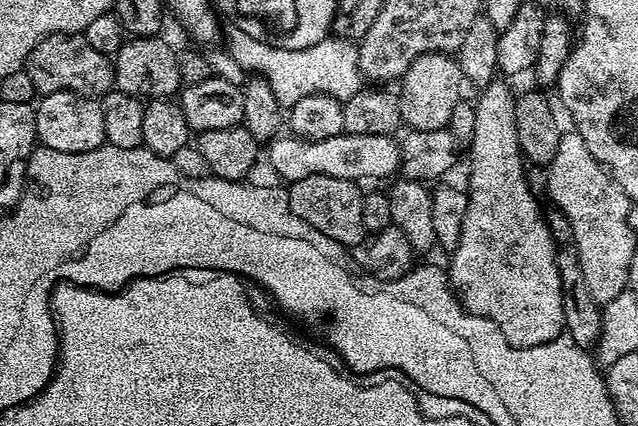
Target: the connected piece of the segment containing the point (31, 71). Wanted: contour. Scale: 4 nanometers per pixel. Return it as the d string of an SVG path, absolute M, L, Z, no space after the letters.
M53 34L41 38L28 55L27 72L40 94L72 92L78 96L100 98L114 84L113 61L105 53L94 50L94 46L90 46L87 39L76 34Z

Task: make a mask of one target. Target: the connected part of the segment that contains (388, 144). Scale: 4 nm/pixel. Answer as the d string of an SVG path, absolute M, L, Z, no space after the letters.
M345 131L334 138L325 140L305 140L295 134L281 134L271 141L266 148L266 160L268 164L284 179L284 182L310 178L314 174L326 174L330 178L342 178L343 180L384 180L387 176L395 177L401 171L401 145L391 135L360 134Z

